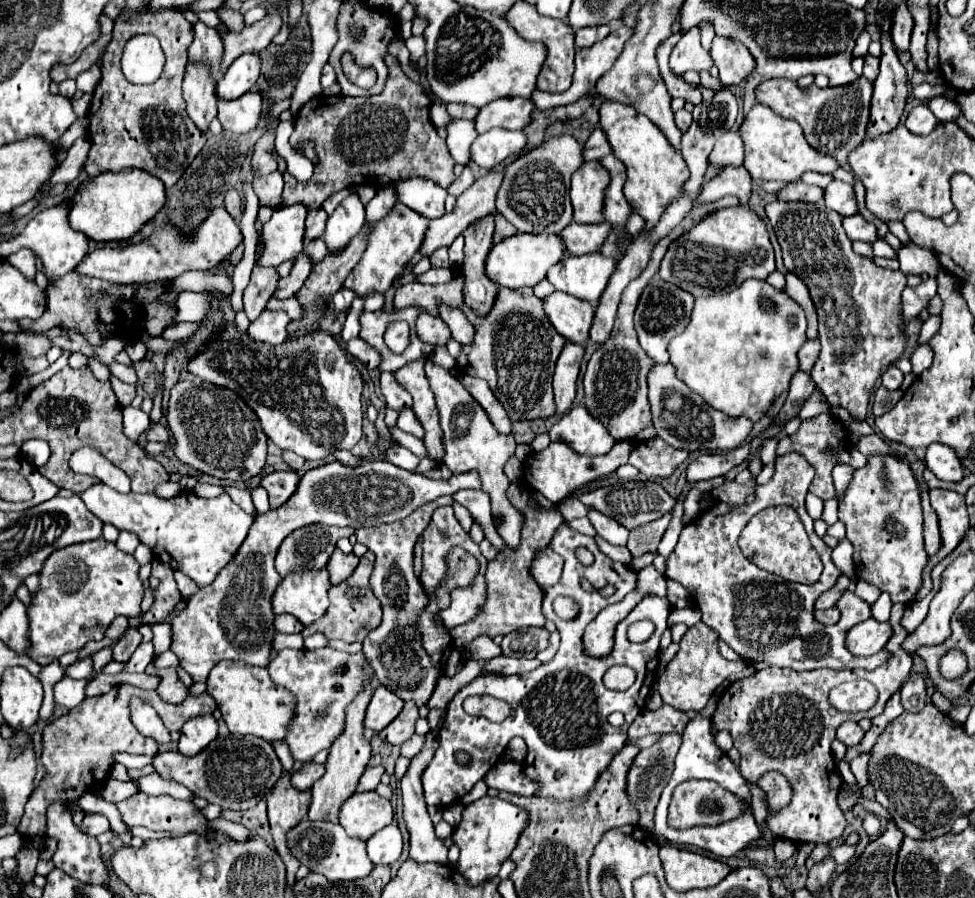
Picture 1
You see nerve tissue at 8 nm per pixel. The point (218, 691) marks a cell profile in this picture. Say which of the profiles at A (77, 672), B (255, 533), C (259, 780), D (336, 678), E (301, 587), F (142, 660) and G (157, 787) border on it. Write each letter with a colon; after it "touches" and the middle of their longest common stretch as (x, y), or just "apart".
A: apart
B: touches (234, 660)
C: touches (253, 735)
D: touches (290, 692)
E: apart
F: apart
G: apart

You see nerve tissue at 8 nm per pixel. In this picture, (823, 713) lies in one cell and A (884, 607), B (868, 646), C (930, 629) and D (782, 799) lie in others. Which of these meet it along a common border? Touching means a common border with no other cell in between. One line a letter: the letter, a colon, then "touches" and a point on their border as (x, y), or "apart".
A: touches (890, 612)
B: touches (890, 635)
C: touches (903, 648)
D: touches (789, 781)

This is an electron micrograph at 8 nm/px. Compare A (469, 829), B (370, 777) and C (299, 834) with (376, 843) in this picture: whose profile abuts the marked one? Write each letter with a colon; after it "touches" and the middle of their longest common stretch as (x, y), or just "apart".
A: apart
B: apart
C: touches (368, 855)

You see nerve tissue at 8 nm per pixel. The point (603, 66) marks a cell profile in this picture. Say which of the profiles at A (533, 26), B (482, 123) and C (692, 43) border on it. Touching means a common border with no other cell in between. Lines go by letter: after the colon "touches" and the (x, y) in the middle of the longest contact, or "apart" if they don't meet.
A: touches (571, 79)
B: touches (532, 102)
C: apart

